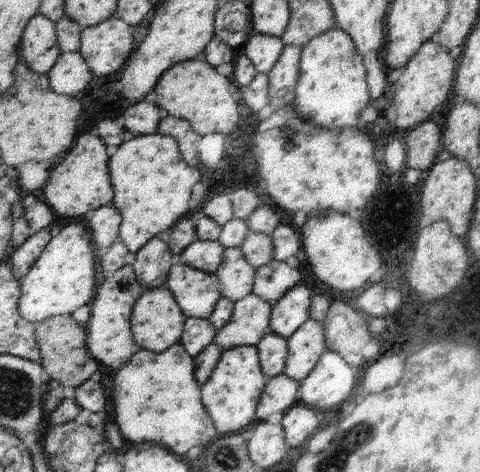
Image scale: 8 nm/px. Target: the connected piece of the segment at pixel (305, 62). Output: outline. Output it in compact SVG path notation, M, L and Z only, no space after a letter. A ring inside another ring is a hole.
M339 26L330 28L327 32L321 33L319 36L315 36L302 48L301 57L301 74L299 79L299 84L296 92L296 101L293 103L294 109L304 118L304 120L311 121L315 123L315 126L324 129L352 129L359 124L359 114L367 108L369 100L372 100L372 96L369 96L370 86L368 84L368 72L365 70L365 64L363 64L362 54L358 51L354 40L350 37L350 34Z

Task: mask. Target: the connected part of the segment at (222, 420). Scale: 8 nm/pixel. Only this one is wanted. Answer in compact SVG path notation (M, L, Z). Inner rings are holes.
M238 346L223 353L218 368L209 382L202 385L202 401L214 420L219 434L229 435L252 427L258 404L267 384L257 347Z

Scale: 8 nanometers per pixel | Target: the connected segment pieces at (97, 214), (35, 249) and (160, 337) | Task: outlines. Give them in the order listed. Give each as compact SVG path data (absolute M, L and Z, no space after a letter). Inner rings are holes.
M114 204L89 211L86 218L94 232L95 242L102 251L106 251L119 240L120 226L124 218L121 211Z
M47 228L29 237L19 248L11 250L9 263L18 281L22 282L22 278L33 268L53 235L54 232Z
M166 286L156 289L146 288L143 296L134 306L132 315L132 329L137 346L153 352L165 352L171 345L177 344L182 339L186 327L186 313L182 311L174 293Z

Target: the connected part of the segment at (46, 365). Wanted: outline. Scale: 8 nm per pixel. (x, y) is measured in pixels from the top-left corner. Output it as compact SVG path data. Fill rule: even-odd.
M59 315L48 318L36 327L36 340L42 353L41 367L48 378L58 380L62 386L78 389L85 384L97 370L99 363L88 347L88 330L81 326L72 315Z

